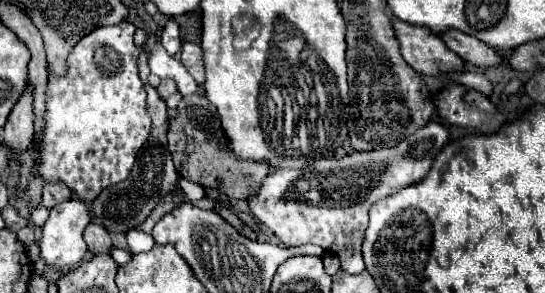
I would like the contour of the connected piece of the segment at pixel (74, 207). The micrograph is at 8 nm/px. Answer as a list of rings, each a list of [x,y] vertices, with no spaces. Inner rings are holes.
[[[71,198],[67,202],[61,202],[59,206],[51,208],[51,216],[43,226],[43,238],[39,242],[41,258],[49,266],[59,266],[61,270],[75,268],[83,260],[83,256],[87,254],[87,246],[85,246],[85,240],[83,240],[83,230],[89,222],[91,222],[89,208],[79,198]]]

